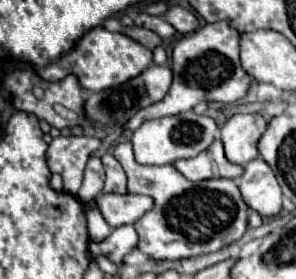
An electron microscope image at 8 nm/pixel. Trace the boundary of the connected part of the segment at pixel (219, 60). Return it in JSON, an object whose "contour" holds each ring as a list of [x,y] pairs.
{"contour":[[[229,21],[207,23],[205,27],[197,29],[195,33],[181,37],[175,43],[173,53],[171,53],[173,83],[171,83],[167,95],[161,101],[153,103],[153,105],[141,109],[137,115],[133,115],[127,123],[127,129],[135,131],[147,119],[159,119],[159,117],[169,117],[169,115],[189,111],[201,101],[235,103],[235,101],[243,99],[253,83],[253,77],[241,65],[239,43],[241,43],[241,33],[237,29],[233,29]]]}

